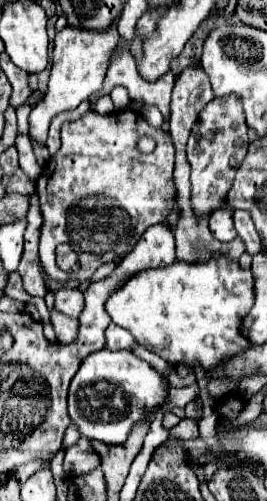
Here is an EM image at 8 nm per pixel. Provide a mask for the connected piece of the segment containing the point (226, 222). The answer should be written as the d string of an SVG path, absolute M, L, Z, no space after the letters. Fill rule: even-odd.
M217 210L213 212L209 220L211 232L219 242L229 242L237 236L237 230L233 226L233 212L231 210Z

